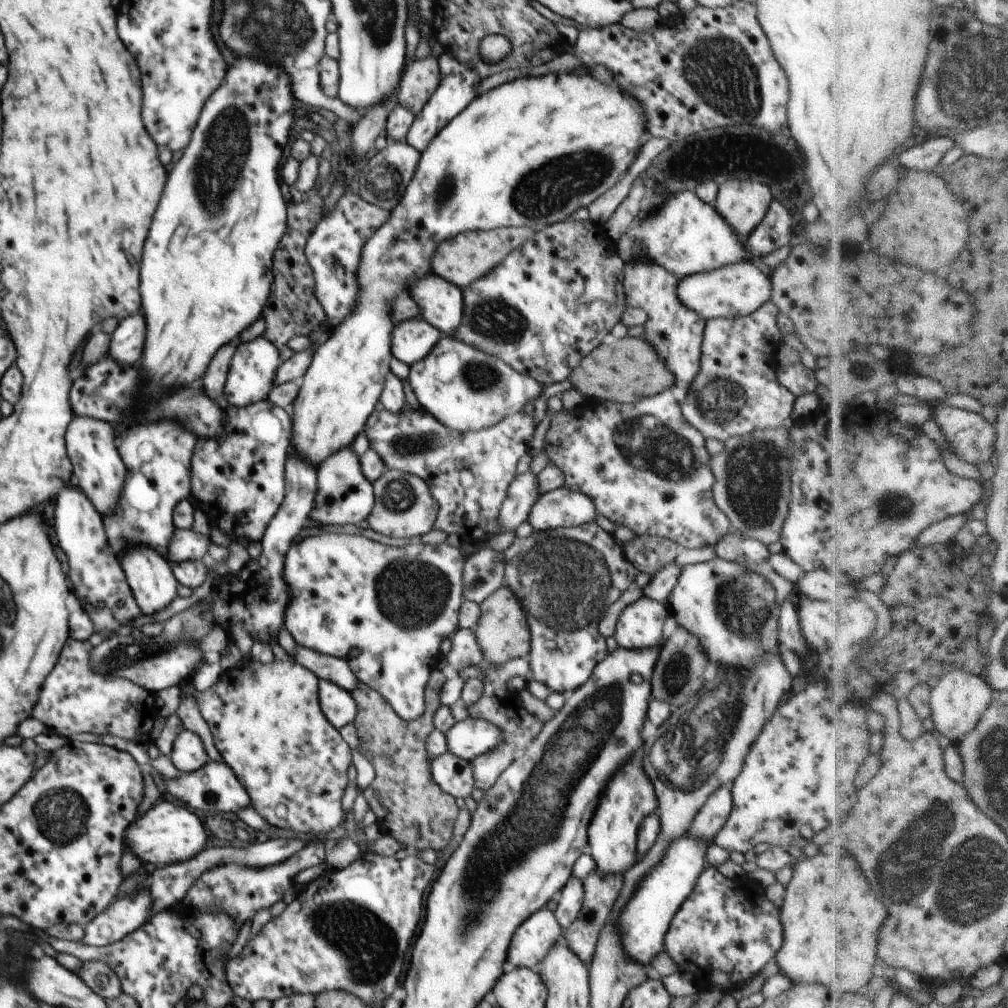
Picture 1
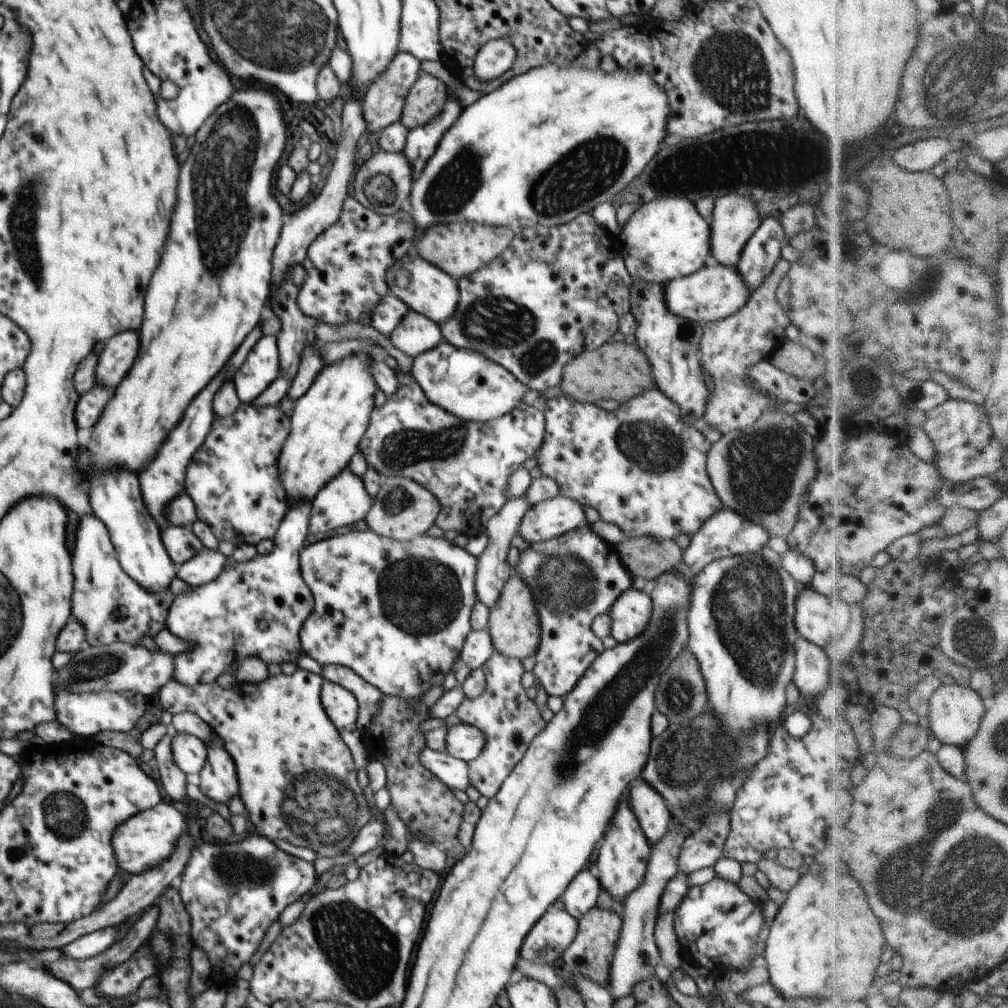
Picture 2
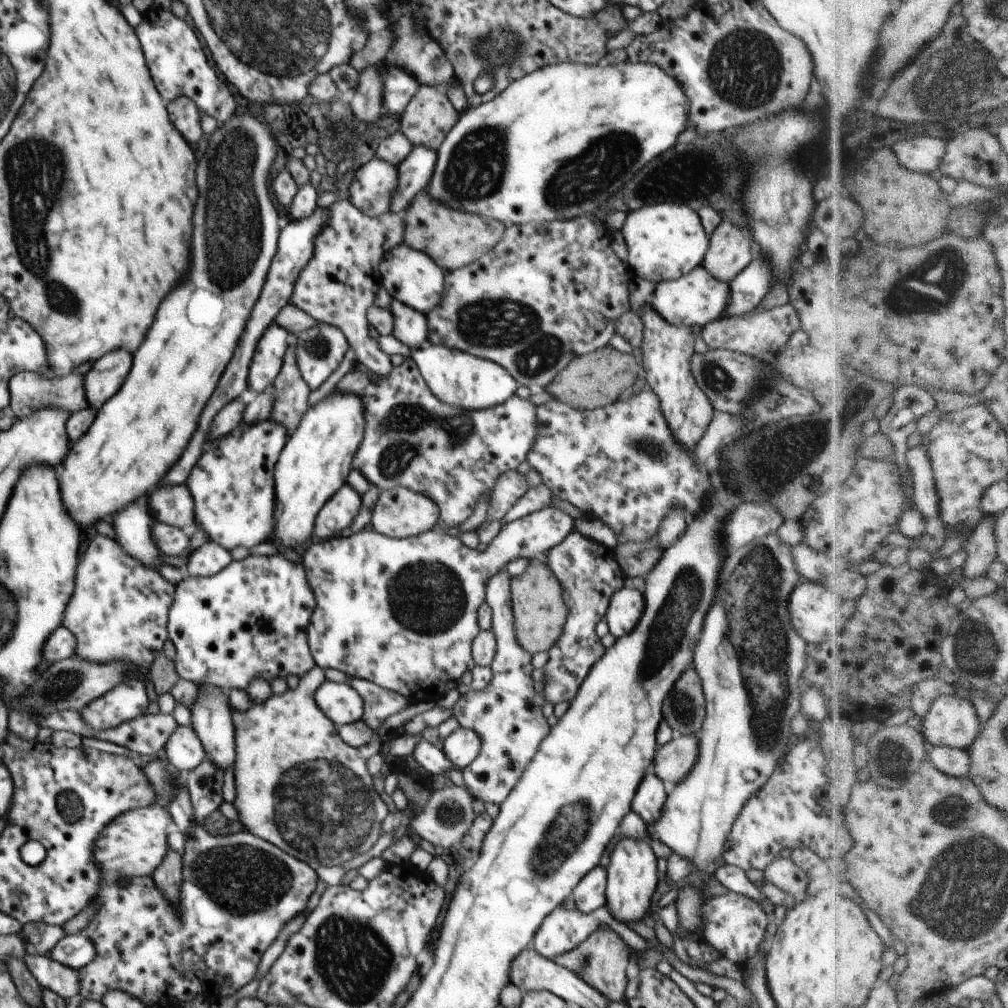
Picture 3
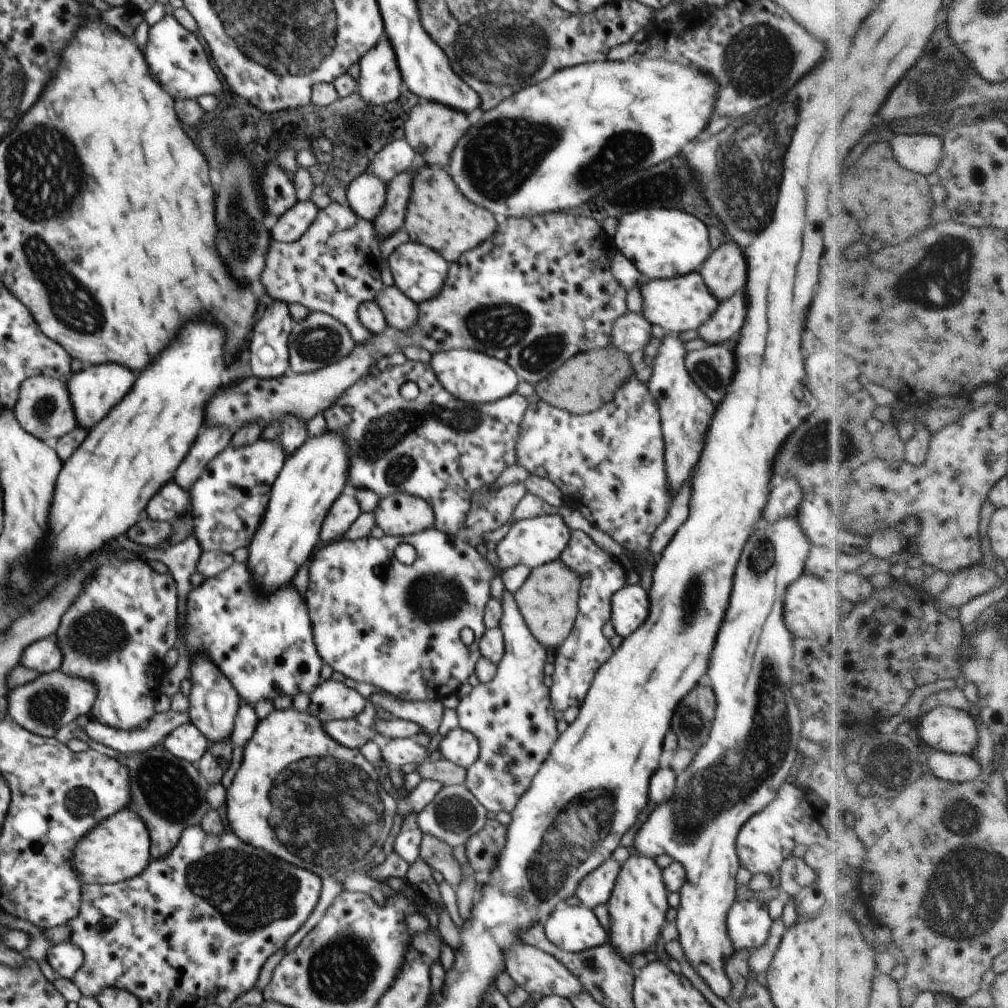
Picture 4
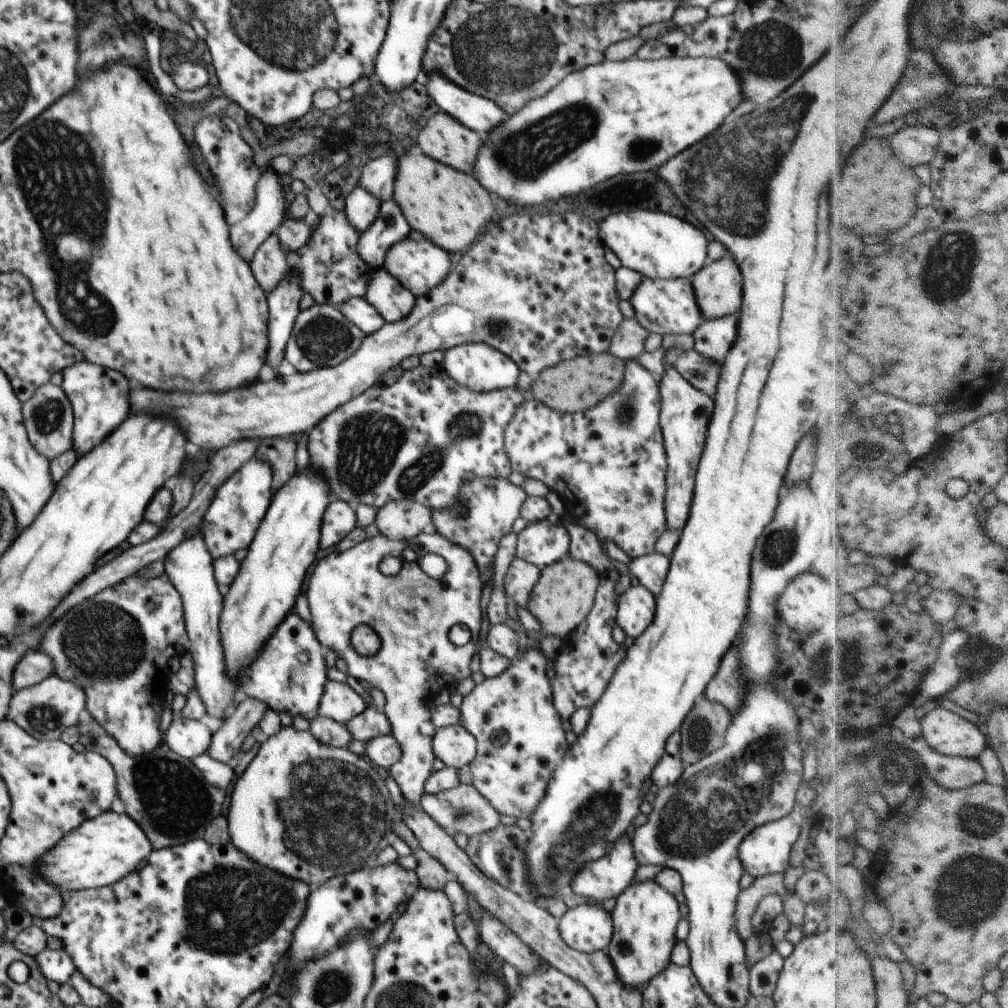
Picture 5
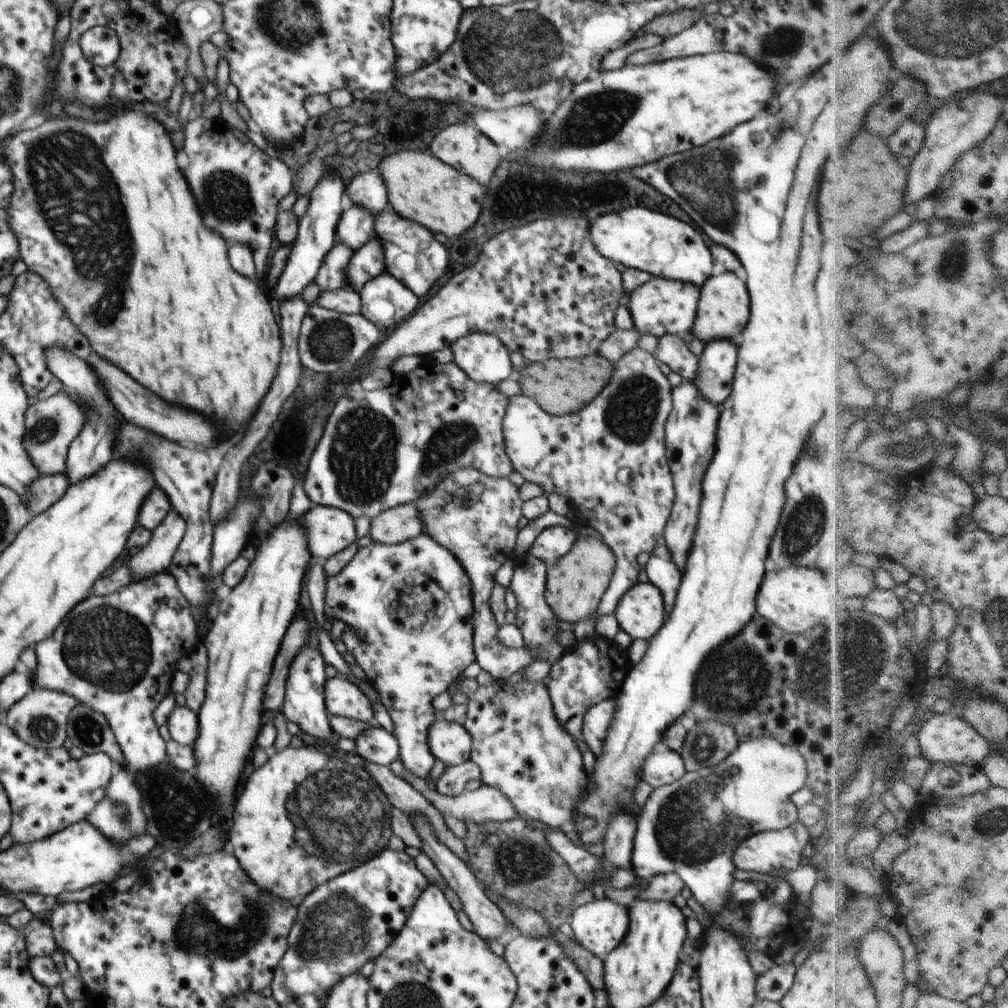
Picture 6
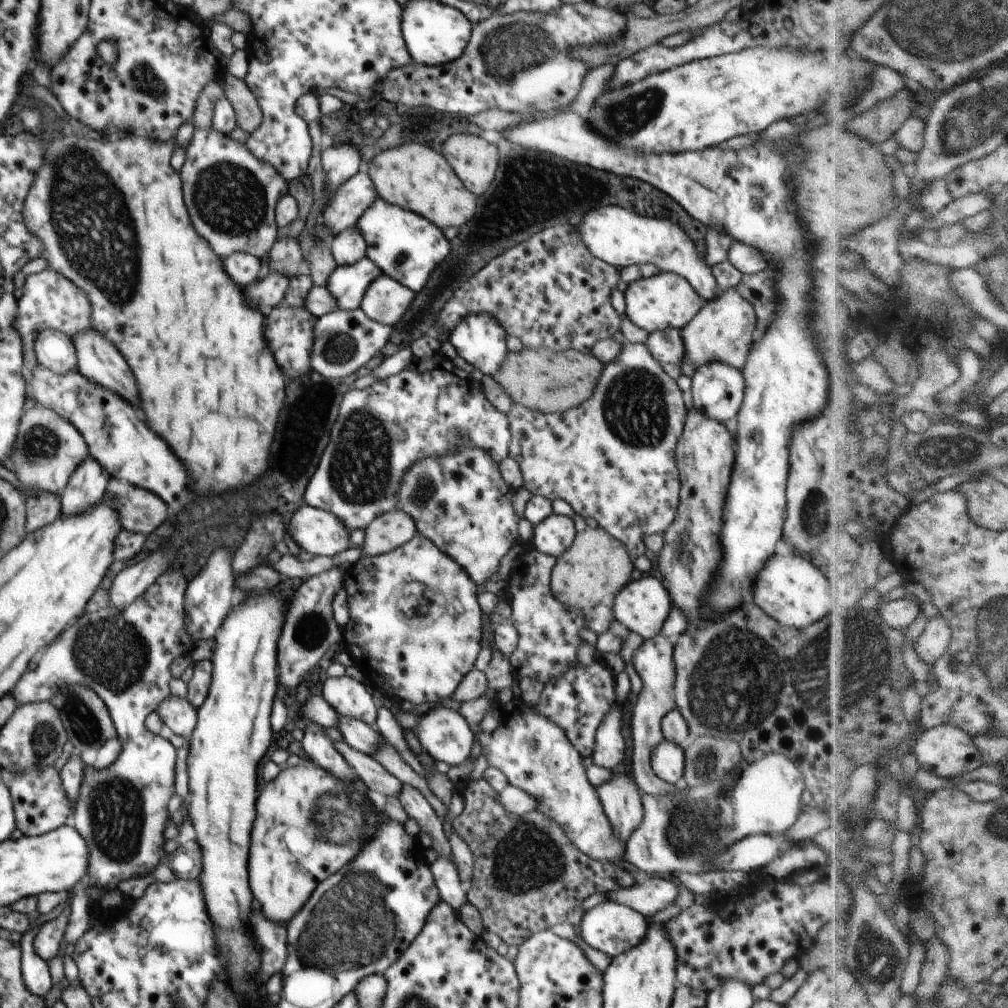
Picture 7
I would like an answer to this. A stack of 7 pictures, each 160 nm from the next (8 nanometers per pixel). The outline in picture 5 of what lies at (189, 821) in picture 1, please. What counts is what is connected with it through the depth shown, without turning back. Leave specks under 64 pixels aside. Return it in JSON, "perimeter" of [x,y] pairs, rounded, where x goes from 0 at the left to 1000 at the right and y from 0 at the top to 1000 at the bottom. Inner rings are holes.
{"perimeter":[[[109,804],[84,813],[77,821],[64,827],[50,844],[46,844],[37,863],[41,871],[63,884],[98,882],[127,869],[140,853],[150,846],[150,835],[139,818],[125,807]]]}

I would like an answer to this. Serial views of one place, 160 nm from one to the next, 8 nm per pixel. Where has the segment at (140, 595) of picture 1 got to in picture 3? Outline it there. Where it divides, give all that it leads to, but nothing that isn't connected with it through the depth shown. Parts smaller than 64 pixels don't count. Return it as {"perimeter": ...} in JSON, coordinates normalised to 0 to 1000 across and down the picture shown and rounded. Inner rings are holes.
{"perimeter":[[[139,494],[125,506],[115,510],[111,520],[116,532],[115,538],[124,549],[137,555],[143,563],[157,565],[163,559],[160,558],[161,548],[153,540],[150,532],[152,518],[145,494]]]}

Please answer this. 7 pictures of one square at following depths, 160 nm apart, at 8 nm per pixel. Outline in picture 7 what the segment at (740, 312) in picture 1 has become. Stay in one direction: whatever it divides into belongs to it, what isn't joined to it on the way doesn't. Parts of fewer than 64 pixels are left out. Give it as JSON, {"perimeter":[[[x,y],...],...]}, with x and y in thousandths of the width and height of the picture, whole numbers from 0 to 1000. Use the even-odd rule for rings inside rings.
{"perimeter":[[[659,269],[624,282],[618,291],[621,301],[621,315],[644,330],[664,325],[675,328],[700,301],[678,274]]]}

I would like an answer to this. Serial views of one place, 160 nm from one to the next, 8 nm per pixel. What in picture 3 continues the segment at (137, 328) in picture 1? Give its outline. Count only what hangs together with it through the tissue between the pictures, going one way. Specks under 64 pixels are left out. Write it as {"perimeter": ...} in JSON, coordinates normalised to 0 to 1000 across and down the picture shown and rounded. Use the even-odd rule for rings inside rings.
{"perimeter":[[[115,347],[91,360],[89,368],[83,372],[83,389],[87,402],[99,407],[123,381],[131,363],[131,353],[125,347]]]}

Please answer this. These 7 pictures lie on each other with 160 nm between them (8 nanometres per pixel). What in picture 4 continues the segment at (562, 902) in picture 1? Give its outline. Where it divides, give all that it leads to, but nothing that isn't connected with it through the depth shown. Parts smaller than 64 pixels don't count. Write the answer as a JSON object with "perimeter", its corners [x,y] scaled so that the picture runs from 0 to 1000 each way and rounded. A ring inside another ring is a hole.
{"perimeter":[[[606,850],[588,865],[585,865],[573,877],[570,884],[576,897],[588,902],[593,897],[602,896],[607,887],[609,875],[615,867],[615,861],[617,861],[617,857]]]}

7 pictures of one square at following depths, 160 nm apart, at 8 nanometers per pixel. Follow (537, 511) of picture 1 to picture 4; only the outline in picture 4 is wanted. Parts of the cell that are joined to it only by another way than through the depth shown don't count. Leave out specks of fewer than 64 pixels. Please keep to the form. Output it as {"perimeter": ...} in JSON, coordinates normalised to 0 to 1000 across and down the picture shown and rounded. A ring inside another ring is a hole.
{"perimeter":[[[554,510],[511,517],[504,530],[492,540],[490,547],[494,552],[493,561],[484,558],[461,535],[436,528],[431,523],[403,533],[382,531],[379,534],[369,534],[366,531],[356,536],[336,535],[327,538],[308,554],[307,578],[302,589],[315,649],[321,659],[340,669],[347,679],[361,677],[392,692],[433,695],[453,688],[457,680],[471,668],[472,659],[477,653],[474,637],[482,627],[479,617],[480,603],[487,593],[486,578],[490,570],[496,571],[500,565],[513,561],[520,561],[528,565],[555,555],[565,537],[565,532],[566,526]],[[400,539],[409,541],[413,546],[413,556],[407,562],[395,558],[391,551],[393,543]],[[459,623],[465,623],[471,630],[466,641],[456,635],[456,626]]]}

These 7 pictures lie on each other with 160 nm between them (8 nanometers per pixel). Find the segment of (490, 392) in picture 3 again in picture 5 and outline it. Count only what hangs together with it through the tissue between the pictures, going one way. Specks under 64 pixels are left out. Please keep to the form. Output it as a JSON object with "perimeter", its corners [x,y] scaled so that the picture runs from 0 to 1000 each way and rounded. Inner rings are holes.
{"perimeter":[[[479,339],[460,340],[440,349],[438,363],[443,372],[470,389],[486,389],[512,384],[516,365],[504,353]]]}

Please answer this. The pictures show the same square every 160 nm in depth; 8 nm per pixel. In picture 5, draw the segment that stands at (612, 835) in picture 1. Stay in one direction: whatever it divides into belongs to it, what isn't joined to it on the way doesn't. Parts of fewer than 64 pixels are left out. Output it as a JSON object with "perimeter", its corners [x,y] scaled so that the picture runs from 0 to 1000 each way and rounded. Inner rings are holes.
{"perimeter":[[[651,874],[633,876],[627,875],[619,885],[616,885],[612,890],[612,896],[606,905],[608,913],[609,927],[607,928],[605,937],[601,941],[602,947],[606,950],[610,963],[616,975],[624,981],[638,982],[644,975],[647,969],[650,969],[665,955],[665,944],[671,937],[671,919],[673,913],[677,911],[674,896],[668,887],[665,887],[661,882],[658,882]]]}

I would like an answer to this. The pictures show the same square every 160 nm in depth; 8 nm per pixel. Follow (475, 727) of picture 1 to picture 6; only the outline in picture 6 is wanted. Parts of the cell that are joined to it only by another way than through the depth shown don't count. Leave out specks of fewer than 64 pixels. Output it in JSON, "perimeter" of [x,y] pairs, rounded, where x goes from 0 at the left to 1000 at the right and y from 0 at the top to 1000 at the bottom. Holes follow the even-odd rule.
{"perimeter":[[[433,713],[425,723],[424,737],[429,750],[445,761],[466,754],[468,731],[456,717]]]}

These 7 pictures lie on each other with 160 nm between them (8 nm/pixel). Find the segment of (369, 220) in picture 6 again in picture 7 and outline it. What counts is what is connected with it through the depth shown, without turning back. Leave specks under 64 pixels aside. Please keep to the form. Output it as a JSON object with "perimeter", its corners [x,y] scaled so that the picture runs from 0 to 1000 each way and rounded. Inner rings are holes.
{"perimeter":[[[354,224],[335,231],[327,238],[327,243],[335,265],[351,262],[363,255],[364,242]]]}

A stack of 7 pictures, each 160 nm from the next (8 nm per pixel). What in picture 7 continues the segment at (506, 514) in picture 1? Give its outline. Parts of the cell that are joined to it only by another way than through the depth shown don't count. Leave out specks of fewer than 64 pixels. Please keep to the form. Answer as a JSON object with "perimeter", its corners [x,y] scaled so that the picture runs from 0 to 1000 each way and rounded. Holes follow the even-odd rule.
{"perimeter":[[[492,688],[487,697],[487,704],[478,713],[476,722],[477,747],[483,750],[485,760],[495,762],[502,769],[506,779],[517,782],[534,794],[535,799],[530,805],[539,806],[544,812],[556,817],[570,840],[581,849],[597,856],[619,853],[621,836],[610,828],[590,781],[581,772],[581,763],[577,759],[578,752],[557,722],[542,711],[536,710],[530,701],[513,702],[510,698],[499,699]]]}

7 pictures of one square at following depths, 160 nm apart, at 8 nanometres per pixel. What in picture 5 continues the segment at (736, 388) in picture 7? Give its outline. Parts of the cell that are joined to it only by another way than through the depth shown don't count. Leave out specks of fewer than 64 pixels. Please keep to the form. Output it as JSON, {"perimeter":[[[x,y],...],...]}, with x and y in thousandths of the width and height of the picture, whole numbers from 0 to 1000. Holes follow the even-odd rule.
{"perimeter":[[[722,313],[696,319],[687,332],[690,348],[704,359],[716,361],[730,337],[730,315]]]}

